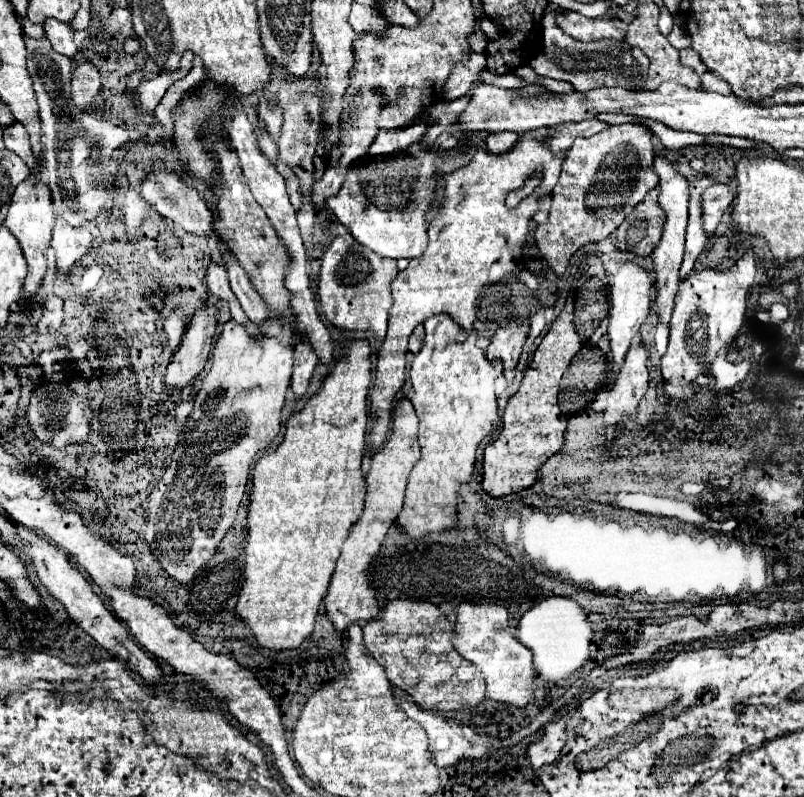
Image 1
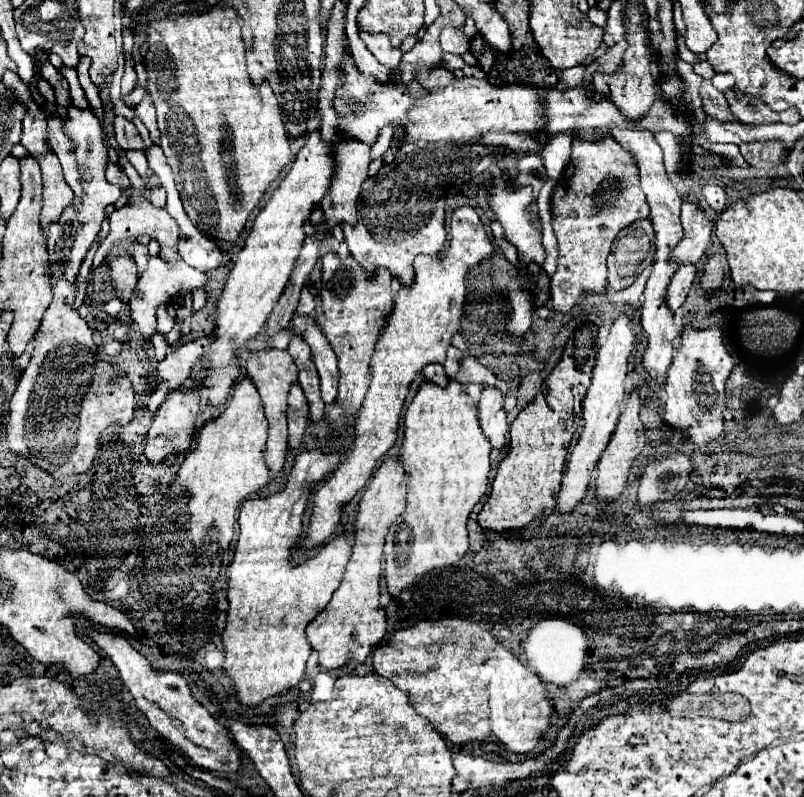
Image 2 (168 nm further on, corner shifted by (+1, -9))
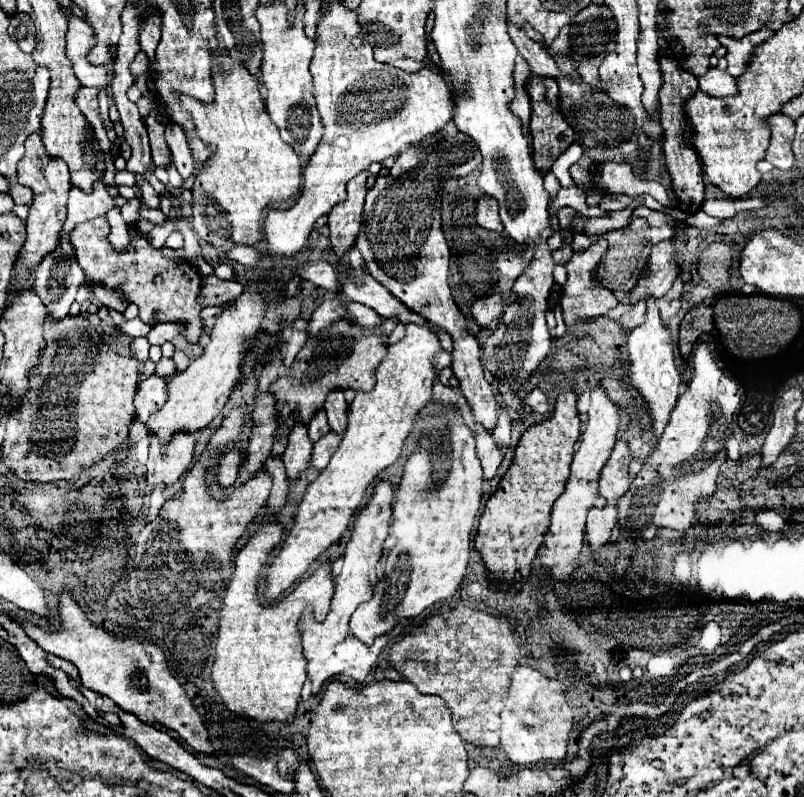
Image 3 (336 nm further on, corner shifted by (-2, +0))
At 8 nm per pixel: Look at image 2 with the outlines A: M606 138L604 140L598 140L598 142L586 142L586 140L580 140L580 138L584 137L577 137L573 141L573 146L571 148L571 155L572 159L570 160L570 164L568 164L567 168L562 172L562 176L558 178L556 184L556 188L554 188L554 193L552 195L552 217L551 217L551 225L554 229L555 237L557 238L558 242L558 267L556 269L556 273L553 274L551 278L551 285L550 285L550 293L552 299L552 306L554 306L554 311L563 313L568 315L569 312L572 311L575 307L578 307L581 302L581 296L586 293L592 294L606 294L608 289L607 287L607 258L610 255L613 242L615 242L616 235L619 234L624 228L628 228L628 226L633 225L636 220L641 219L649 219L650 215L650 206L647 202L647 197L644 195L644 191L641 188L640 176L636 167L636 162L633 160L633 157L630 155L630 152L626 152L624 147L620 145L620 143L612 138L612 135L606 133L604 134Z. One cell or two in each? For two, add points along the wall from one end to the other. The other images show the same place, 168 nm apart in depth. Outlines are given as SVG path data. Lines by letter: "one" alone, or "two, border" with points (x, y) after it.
A: one

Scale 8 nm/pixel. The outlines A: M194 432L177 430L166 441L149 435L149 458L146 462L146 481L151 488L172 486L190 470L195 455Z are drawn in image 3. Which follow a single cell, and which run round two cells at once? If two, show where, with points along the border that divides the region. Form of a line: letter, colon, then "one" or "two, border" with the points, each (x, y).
A: one

